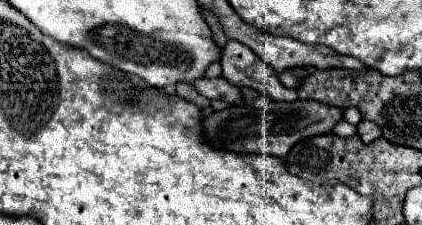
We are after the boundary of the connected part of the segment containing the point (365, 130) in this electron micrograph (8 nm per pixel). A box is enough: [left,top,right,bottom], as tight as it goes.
[358,119,382,143]

